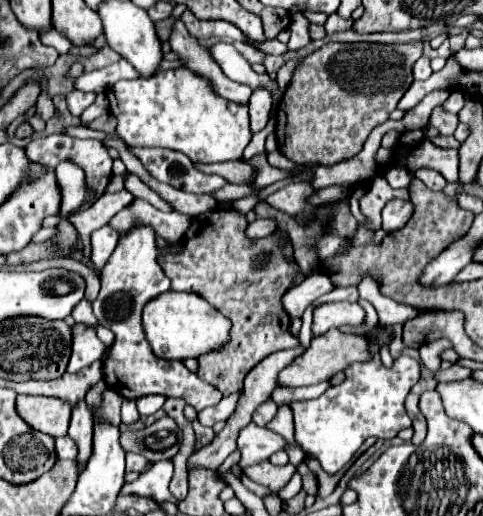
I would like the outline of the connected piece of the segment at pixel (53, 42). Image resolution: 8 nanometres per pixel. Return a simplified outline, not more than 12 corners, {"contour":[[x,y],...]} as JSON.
{"contour":[[54,28],[40,33],[44,45],[58,53],[68,53],[73,47],[66,37]]}

